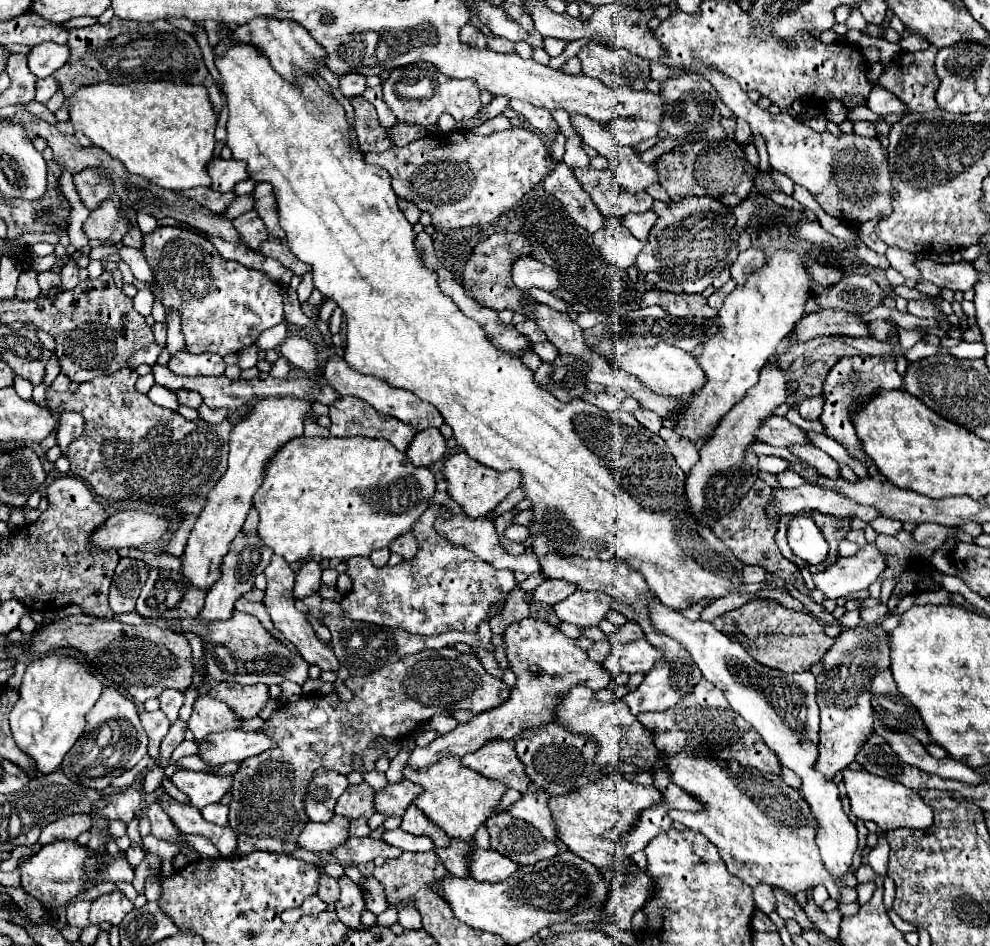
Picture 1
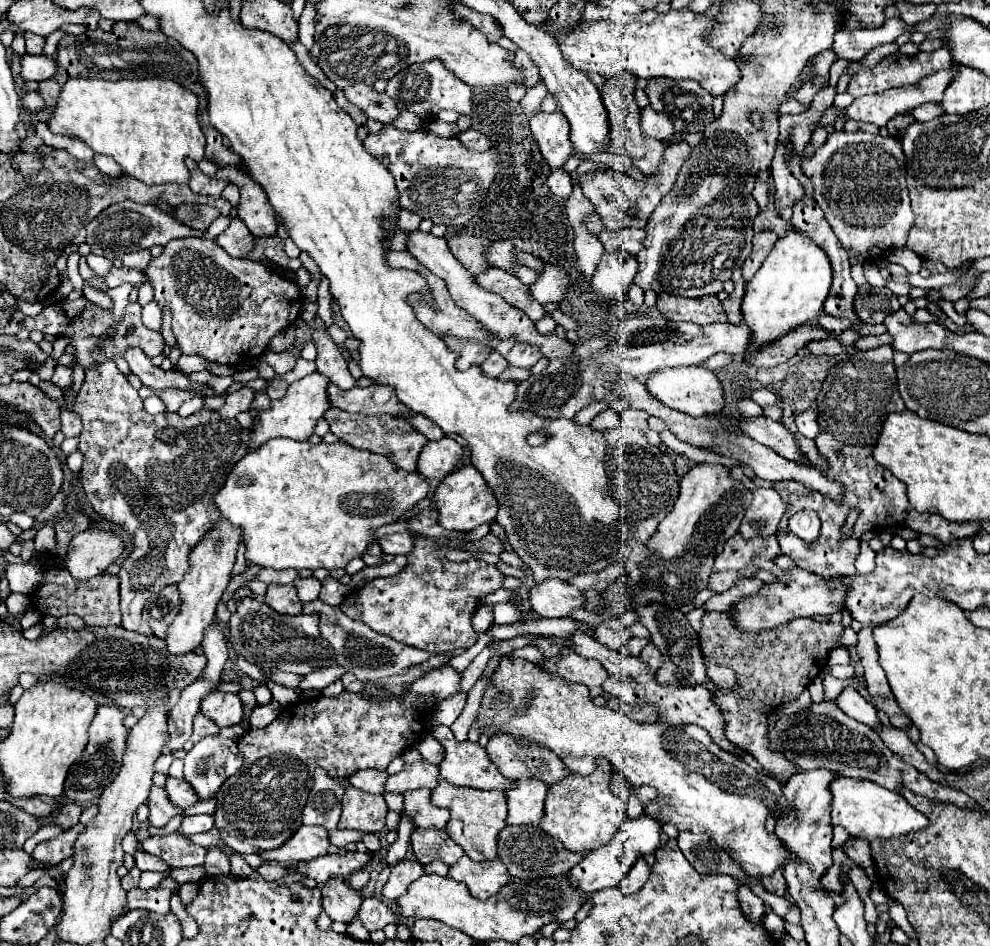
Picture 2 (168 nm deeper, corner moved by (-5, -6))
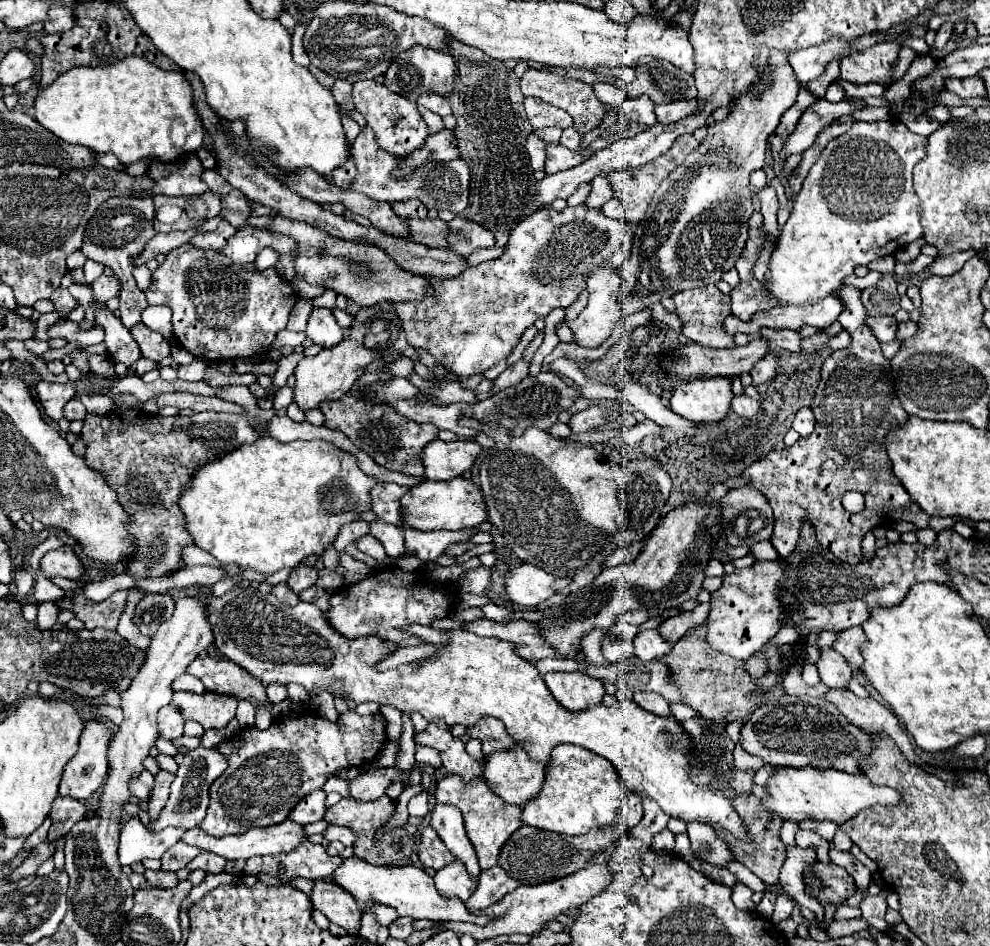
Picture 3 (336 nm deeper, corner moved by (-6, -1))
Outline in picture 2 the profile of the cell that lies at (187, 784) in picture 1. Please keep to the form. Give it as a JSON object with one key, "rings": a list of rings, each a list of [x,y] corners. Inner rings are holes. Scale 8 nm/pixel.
{"rings":[[[167,778],[167,784],[165,784],[165,792],[169,796],[169,800],[177,806],[177,808],[187,808],[187,806],[193,806],[197,804],[197,794],[193,792],[193,788],[185,782],[185,780],[179,780],[179,778]]]}

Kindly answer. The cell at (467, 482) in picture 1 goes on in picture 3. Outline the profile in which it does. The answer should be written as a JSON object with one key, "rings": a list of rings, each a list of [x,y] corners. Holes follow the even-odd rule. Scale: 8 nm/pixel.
{"rings":[[[454,477],[448,481],[428,481],[424,479],[420,485],[412,487],[402,497],[402,505],[406,509],[404,523],[406,527],[414,527],[418,531],[440,531],[440,529],[464,529],[464,527],[476,527],[482,521],[488,519],[486,503],[480,487],[472,479],[466,477]]]}

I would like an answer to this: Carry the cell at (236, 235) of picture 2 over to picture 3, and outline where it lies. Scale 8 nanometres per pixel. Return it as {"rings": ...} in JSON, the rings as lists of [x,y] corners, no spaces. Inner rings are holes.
{"rings":[[[222,221],[216,231],[198,233],[194,239],[190,239],[190,243],[192,243],[194,247],[198,247],[198,249],[214,249],[214,251],[218,251],[218,249],[226,247],[226,241],[228,241],[232,235],[236,235],[236,231],[238,231],[236,227],[232,227],[230,223],[224,223],[224,221]]]}

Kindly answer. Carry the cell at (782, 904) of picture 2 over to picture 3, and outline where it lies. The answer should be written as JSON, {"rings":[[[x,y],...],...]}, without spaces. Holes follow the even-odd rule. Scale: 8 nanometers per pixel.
{"rings":[[[688,823],[688,839],[692,853],[698,861],[706,861],[714,867],[726,867],[728,863],[736,861],[730,843],[724,841],[714,827],[706,827],[700,823]]]}

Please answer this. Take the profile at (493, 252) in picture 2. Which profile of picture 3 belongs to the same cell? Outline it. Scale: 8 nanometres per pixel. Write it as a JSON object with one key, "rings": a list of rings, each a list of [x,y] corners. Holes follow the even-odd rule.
{"rings":[[[454,217],[450,223],[450,243],[454,243],[454,253],[470,255],[478,249],[492,249],[496,245],[496,237],[492,231],[466,221],[462,217]]]}

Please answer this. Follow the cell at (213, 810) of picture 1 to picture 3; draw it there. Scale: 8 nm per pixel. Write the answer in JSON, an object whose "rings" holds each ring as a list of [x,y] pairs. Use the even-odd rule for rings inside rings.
{"rings":[[[132,817],[122,825],[122,835],[120,835],[120,863],[122,865],[132,865],[136,861],[142,861],[144,857],[154,857],[160,859],[166,849],[170,849],[180,837],[184,835],[184,827],[166,827],[158,833],[148,831],[138,817]]]}

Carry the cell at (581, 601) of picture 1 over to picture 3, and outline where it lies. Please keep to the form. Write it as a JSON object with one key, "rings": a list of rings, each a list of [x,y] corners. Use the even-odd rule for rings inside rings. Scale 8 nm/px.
{"rings":[[[524,563],[508,573],[506,591],[514,603],[524,607],[536,607],[548,597],[556,595],[560,589],[568,587],[570,581],[570,577],[554,577],[540,567]]]}

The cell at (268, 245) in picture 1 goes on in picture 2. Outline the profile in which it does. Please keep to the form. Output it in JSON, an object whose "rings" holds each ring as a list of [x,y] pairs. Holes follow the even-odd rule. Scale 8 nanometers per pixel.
{"rings":[[[265,236],[265,238],[255,238],[255,246],[249,252],[249,260],[253,262],[261,262],[261,260],[269,260],[277,266],[289,268],[289,270],[297,270],[303,268],[299,258],[289,258],[283,250],[283,240],[279,236]]]}

